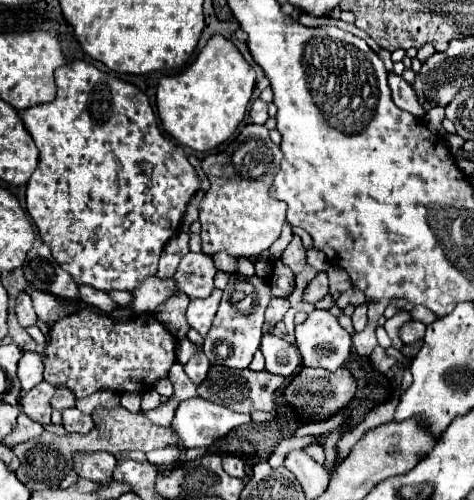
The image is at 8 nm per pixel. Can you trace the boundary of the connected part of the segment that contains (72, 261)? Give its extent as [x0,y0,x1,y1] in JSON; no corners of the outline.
[21,59,201,291]

